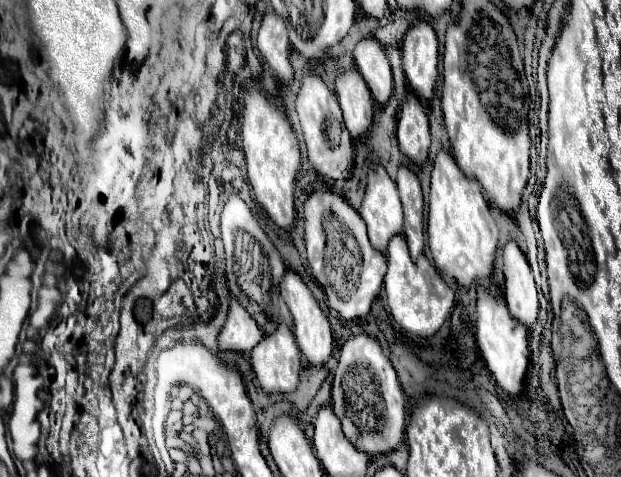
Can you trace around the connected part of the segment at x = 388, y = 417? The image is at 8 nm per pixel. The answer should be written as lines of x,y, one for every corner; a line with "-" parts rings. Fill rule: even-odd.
367,334
353,336
349,338
341,352
339,352
339,366
335,370
335,380
333,380
333,412
343,424
343,432
351,444
355,444
359,450
375,456
375,454
385,454
401,446
403,442
403,430
405,430
405,392
399,384
397,372
391,364
391,360
383,354
379,342

